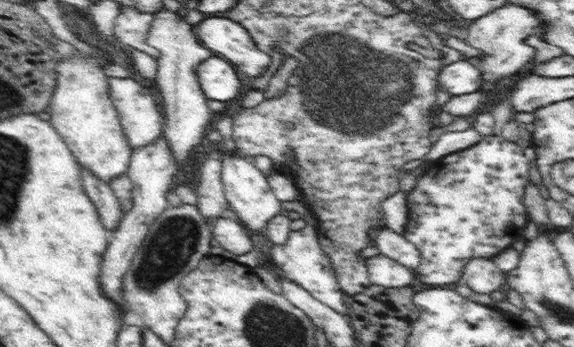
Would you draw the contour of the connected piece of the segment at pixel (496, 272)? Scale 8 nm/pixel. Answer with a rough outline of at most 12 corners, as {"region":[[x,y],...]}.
{"region":[[471,258],[462,282],[479,294],[506,287],[489,258]]}

